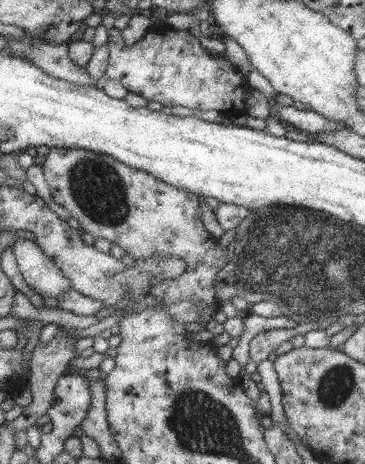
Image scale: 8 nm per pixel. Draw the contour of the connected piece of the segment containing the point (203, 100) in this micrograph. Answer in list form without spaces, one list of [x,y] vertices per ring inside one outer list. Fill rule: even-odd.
[[[163,24],[153,26],[138,43],[129,47],[122,43],[122,33],[118,29],[110,28],[107,33],[108,57],[104,76],[118,81],[126,91],[140,94],[147,102],[157,101],[164,110],[181,105],[196,111],[244,111],[242,97],[251,88],[228,63],[221,47],[216,55],[212,55],[202,49],[196,33],[172,31]]]

